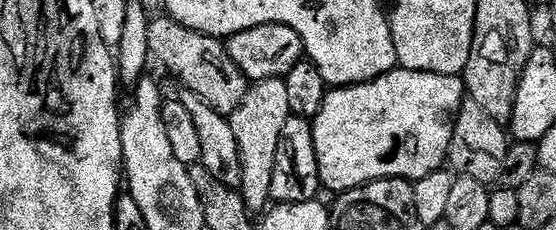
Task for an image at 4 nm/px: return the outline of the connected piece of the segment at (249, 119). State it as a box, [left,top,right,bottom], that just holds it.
[230,78,291,212]

